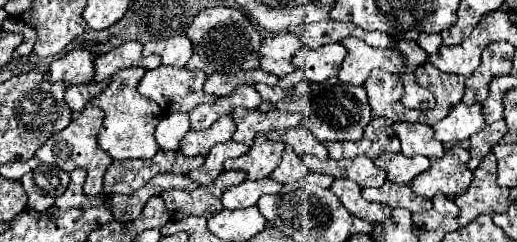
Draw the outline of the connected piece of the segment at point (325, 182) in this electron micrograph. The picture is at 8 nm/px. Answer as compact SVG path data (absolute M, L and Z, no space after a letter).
M327 151L327 159L319 159L319 173L313 173L313 171L309 171L308 169L308 174L303 179L311 184L329 188L334 180L329 180L329 177L331 177L329 173L323 173L323 171L321 171L321 163L323 163L323 161L339 161L339 159L331 159L331 157L329 157L329 151Z

